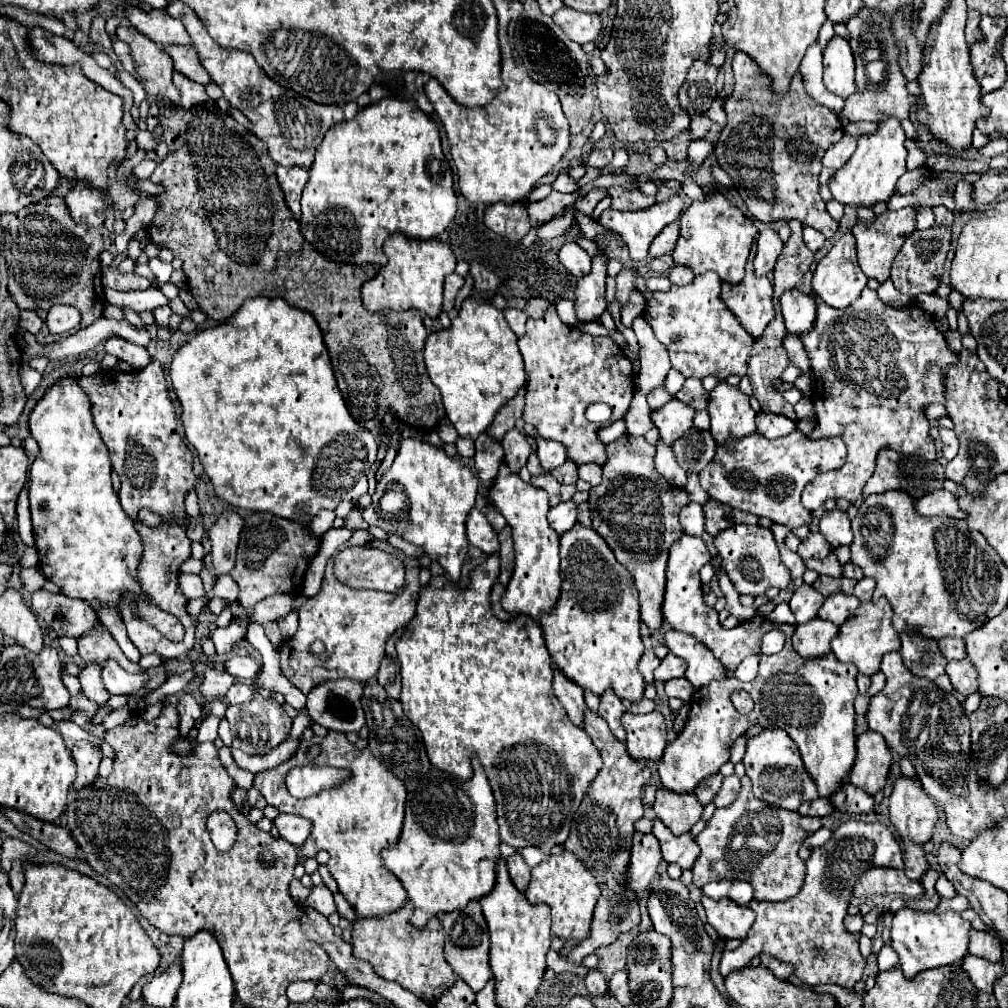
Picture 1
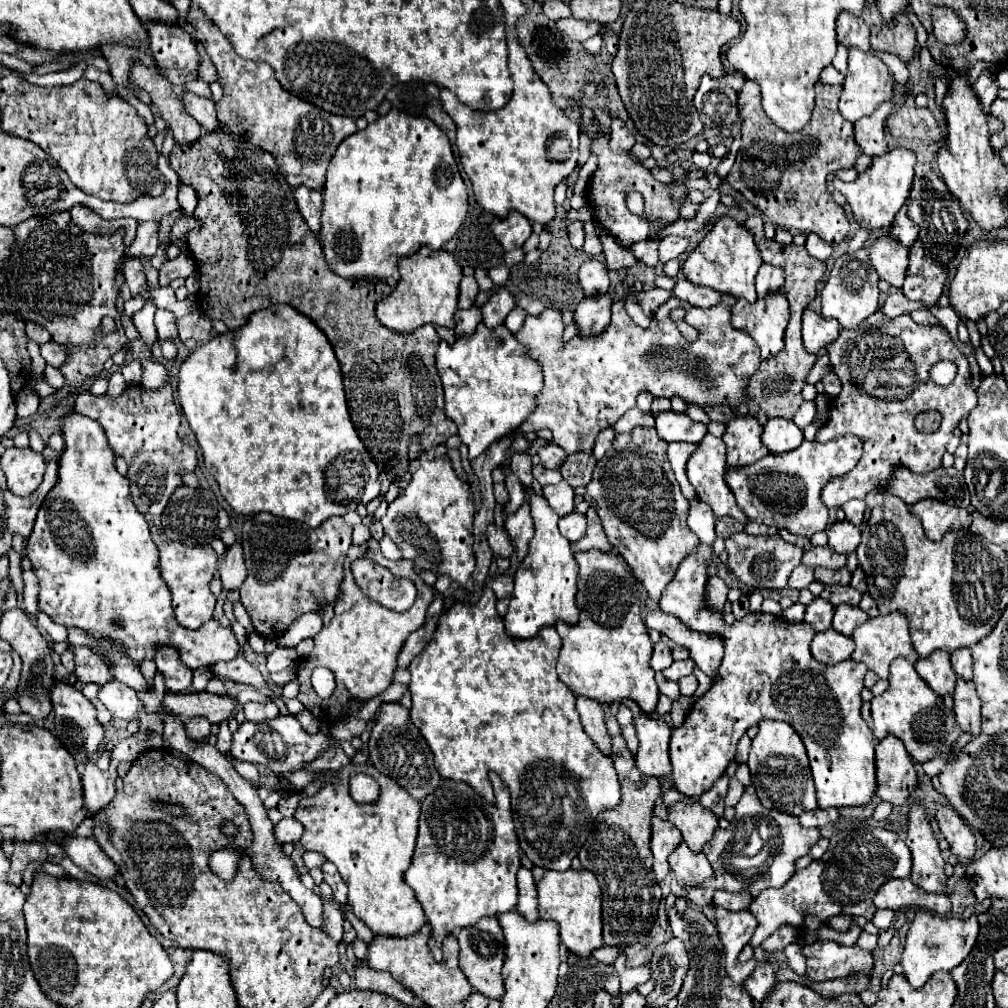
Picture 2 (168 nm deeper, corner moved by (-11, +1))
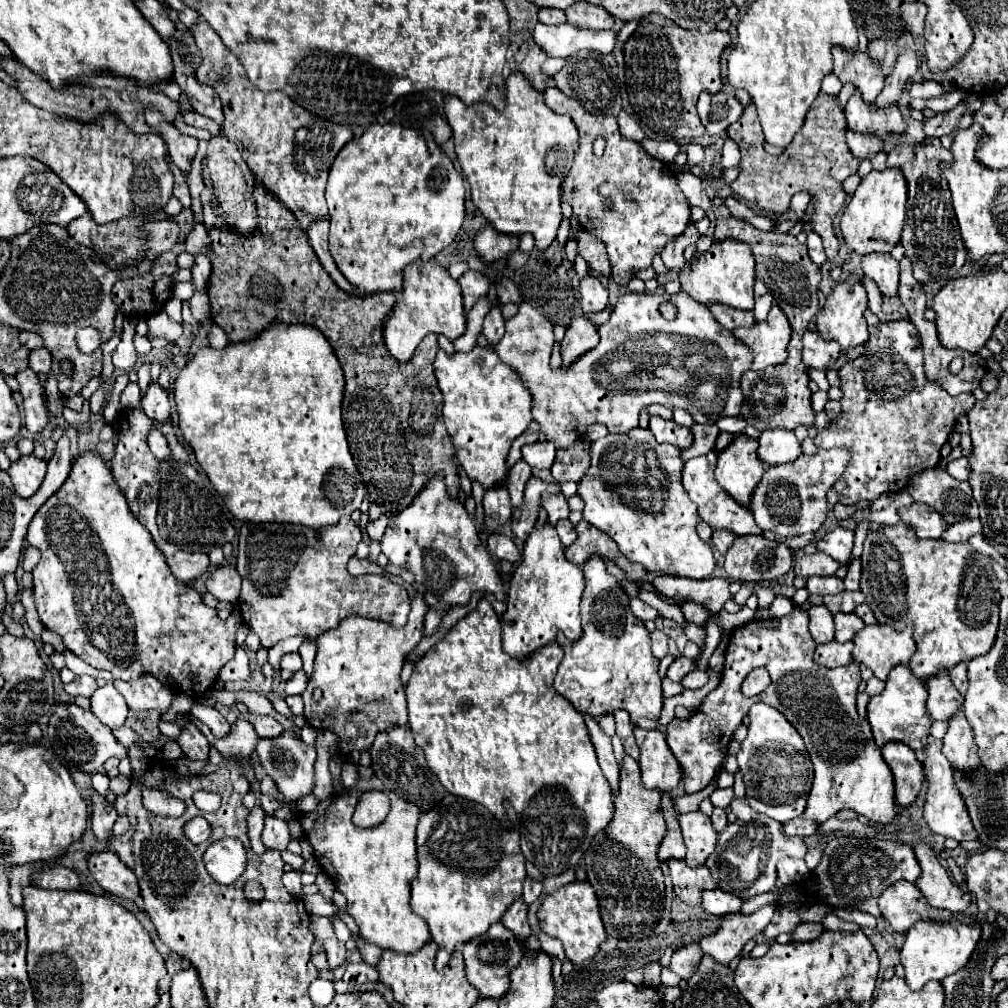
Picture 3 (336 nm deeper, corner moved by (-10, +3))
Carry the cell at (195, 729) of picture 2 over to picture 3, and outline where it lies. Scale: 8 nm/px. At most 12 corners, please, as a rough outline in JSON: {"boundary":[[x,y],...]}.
{"boundary":[[193,722],[177,742],[187,758],[207,760],[209,742]]}

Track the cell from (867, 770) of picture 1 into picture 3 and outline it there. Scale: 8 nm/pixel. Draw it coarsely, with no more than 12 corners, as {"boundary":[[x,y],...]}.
{"boundary":[[903,742],[881,754],[893,772],[895,802],[909,806],[925,780],[921,762]]}

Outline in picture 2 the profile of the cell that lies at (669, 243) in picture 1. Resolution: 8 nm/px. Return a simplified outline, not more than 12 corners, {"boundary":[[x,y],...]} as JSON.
{"boundary":[[668,236],[660,242],[660,262],[682,256],[688,240]]}

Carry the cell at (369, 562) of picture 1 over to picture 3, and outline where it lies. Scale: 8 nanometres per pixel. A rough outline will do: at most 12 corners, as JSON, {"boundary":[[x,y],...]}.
{"boundary":[[351,518],[247,522],[239,610],[265,648],[349,614],[407,622],[411,598],[345,566]]}

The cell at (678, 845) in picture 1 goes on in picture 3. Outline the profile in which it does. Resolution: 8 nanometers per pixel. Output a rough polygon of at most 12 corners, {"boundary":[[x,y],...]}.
{"boundary":[[671,858],[675,894],[699,906],[703,890],[715,888],[707,866],[691,868]]}

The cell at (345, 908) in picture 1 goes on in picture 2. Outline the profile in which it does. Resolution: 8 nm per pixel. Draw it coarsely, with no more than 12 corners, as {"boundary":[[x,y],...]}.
{"boundary":[[344,904],[348,922],[356,930],[362,942],[370,944],[372,930],[352,914],[350,906]]}

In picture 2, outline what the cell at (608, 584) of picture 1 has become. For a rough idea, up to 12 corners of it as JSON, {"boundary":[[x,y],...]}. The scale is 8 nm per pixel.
{"boundary":[[586,550],[558,678],[600,704],[658,704],[636,578]]}

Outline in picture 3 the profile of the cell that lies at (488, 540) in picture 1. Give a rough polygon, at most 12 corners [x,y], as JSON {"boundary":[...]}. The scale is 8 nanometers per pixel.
{"boundary":[[489,534],[487,548],[499,560],[517,562],[521,552],[503,534]]}

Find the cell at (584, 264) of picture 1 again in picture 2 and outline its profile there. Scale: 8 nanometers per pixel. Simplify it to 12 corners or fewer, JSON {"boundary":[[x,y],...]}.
{"boundary":[[594,258],[580,266],[578,278],[586,296],[610,288],[606,266]]}

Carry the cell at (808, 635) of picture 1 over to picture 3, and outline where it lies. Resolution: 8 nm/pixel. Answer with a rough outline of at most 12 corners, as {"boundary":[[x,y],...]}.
{"boundary":[[853,642],[817,644],[815,662],[827,668],[853,660]]}

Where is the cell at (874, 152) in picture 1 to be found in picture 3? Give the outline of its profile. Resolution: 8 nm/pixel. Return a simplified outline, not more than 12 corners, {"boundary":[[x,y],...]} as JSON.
{"boundary":[[871,170],[841,216],[849,250],[891,252],[907,182]]}

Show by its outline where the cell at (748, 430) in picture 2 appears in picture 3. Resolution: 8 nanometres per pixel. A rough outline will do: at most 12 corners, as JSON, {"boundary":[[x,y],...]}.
{"boundary":[[739,434],[719,452],[715,478],[743,506],[769,466]]}

